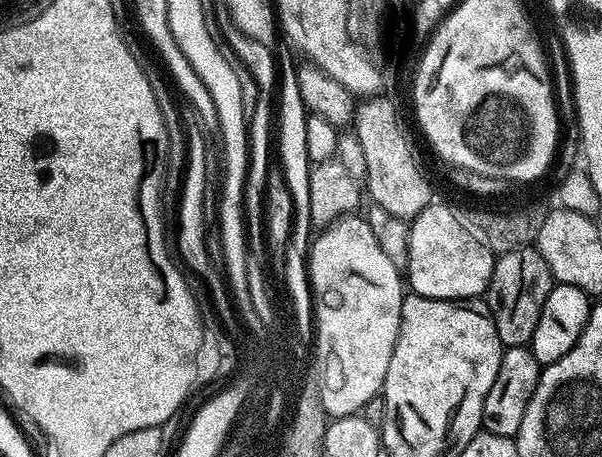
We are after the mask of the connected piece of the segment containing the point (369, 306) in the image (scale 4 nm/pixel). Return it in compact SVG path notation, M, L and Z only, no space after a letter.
M351 214L319 231L313 237L308 253L308 288L312 293L313 319L316 321L316 348L324 354L326 362L326 390L334 388L334 356L332 346L342 346L340 382L342 390L334 390L334 398L342 396L342 416L357 416L372 398L376 398L384 386L388 374L388 362L392 362L392 350L400 330L404 280L399 265L394 264L376 242L370 224L358 214Z

